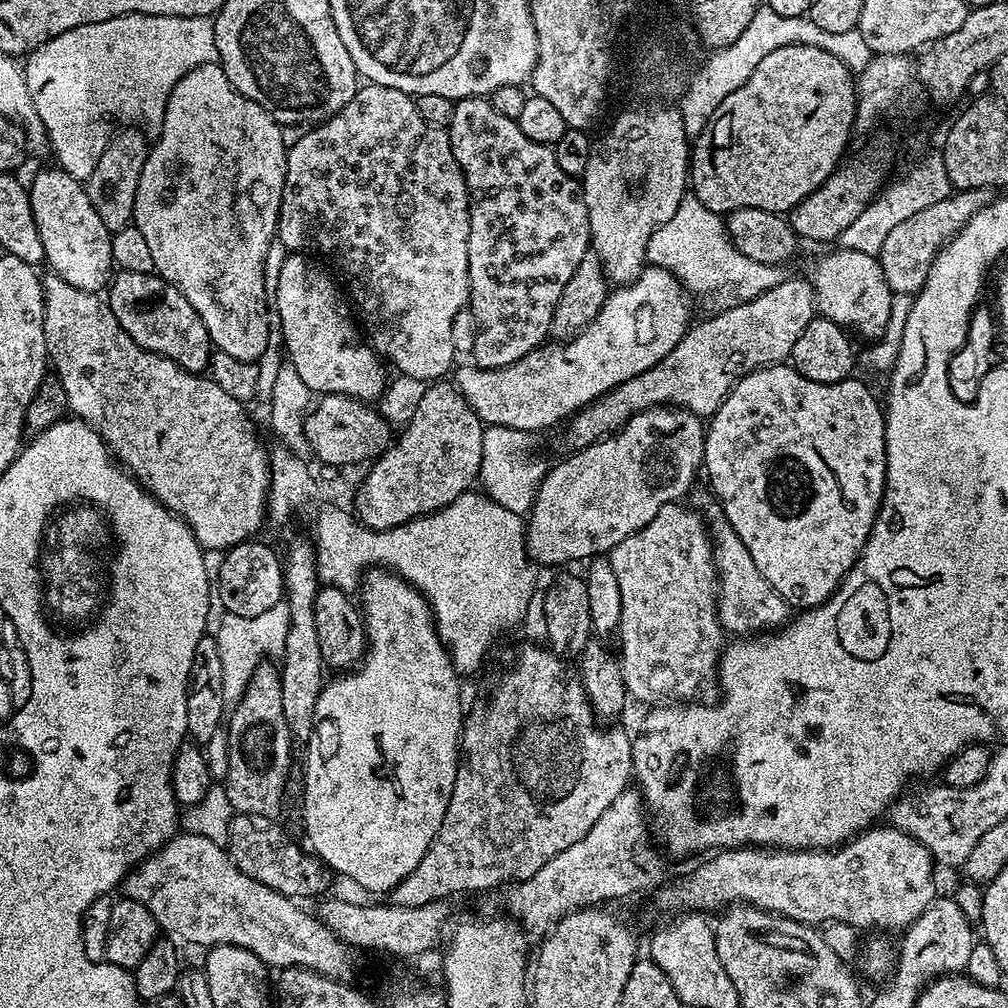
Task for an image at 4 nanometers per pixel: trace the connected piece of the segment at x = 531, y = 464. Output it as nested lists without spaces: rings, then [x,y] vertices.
[[[497,424],[485,427],[482,434],[482,466],[478,477],[479,487],[498,506],[514,510],[514,514],[527,517],[536,500],[536,492],[544,480],[546,463],[538,453],[532,452],[533,437],[522,430],[503,428]]]

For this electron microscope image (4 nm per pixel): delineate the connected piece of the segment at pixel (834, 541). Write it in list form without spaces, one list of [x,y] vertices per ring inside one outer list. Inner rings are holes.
[[[791,363],[772,364],[768,368],[759,368],[750,374],[746,374],[739,382],[732,387],[730,394],[722,402],[722,406],[718,406],[718,410],[707,421],[706,431],[704,433],[704,463],[703,471],[708,471],[708,480],[712,483],[711,491],[714,493],[715,499],[720,501],[720,509],[724,511],[724,516],[730,522],[730,526],[734,526],[734,530],[738,534],[738,538],[742,538],[742,542],[746,545],[746,550],[750,550],[750,558],[754,558],[754,566],[758,566],[758,570],[762,570],[762,578],[766,578],[766,582],[770,582],[770,586],[774,586],[774,590],[778,590],[778,594],[782,594],[782,598],[788,601],[789,605],[796,610],[807,610],[816,608],[819,604],[825,604],[840,587],[844,576],[856,564],[857,558],[860,557],[860,551],[866,546],[870,530],[876,521],[876,515],[880,509],[880,503],[884,497],[884,483],[886,482],[886,430],[884,429],[884,408],[876,401],[876,396],[857,378],[849,378],[838,382],[837,384],[827,384],[826,382],[810,382],[810,378],[806,378],[792,367]]]

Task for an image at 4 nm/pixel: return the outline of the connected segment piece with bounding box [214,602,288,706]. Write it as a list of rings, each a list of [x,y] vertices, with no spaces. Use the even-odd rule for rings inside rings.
[[[276,604],[266,614],[258,614],[251,618],[224,618],[214,629],[218,658],[222,658],[222,694],[225,705],[232,706],[239,701],[248,683],[261,667],[263,656],[271,652],[283,653],[288,629],[288,605]]]

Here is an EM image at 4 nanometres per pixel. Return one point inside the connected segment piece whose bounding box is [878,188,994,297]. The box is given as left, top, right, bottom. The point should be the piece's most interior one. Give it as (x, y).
(909, 251)

